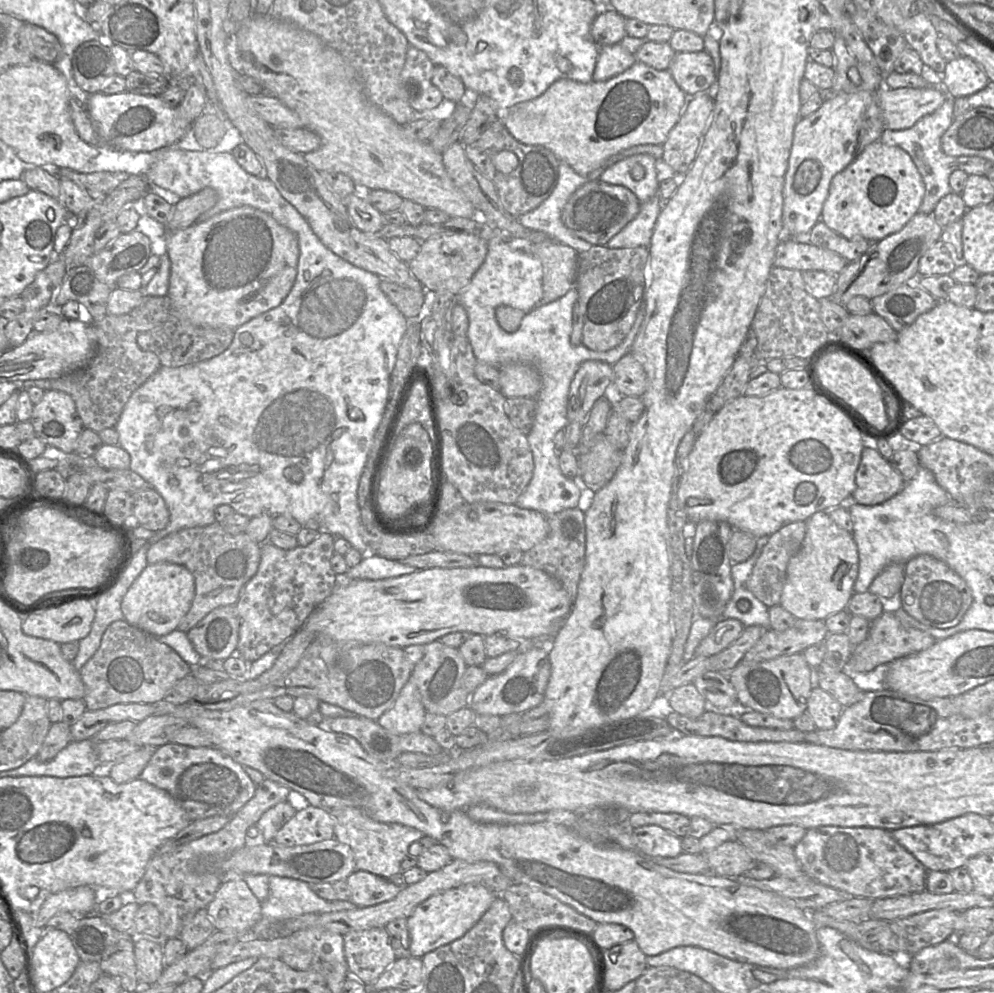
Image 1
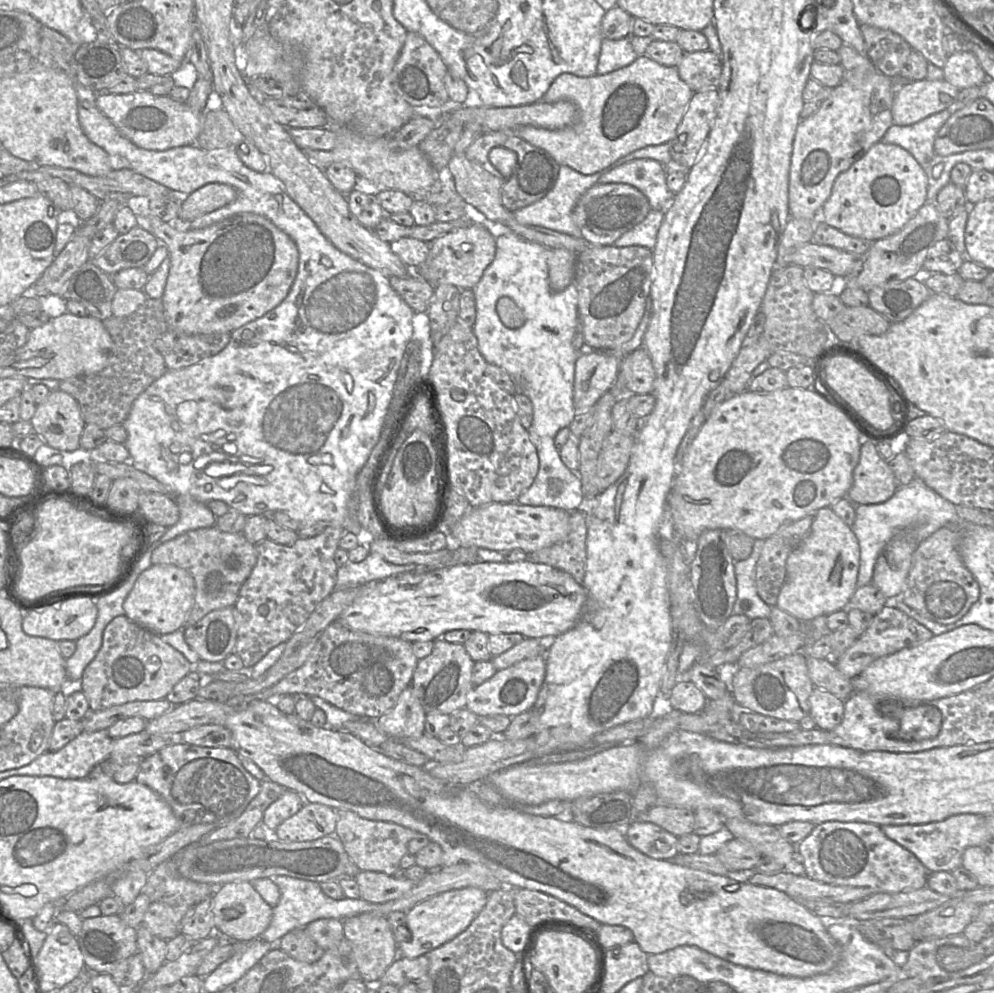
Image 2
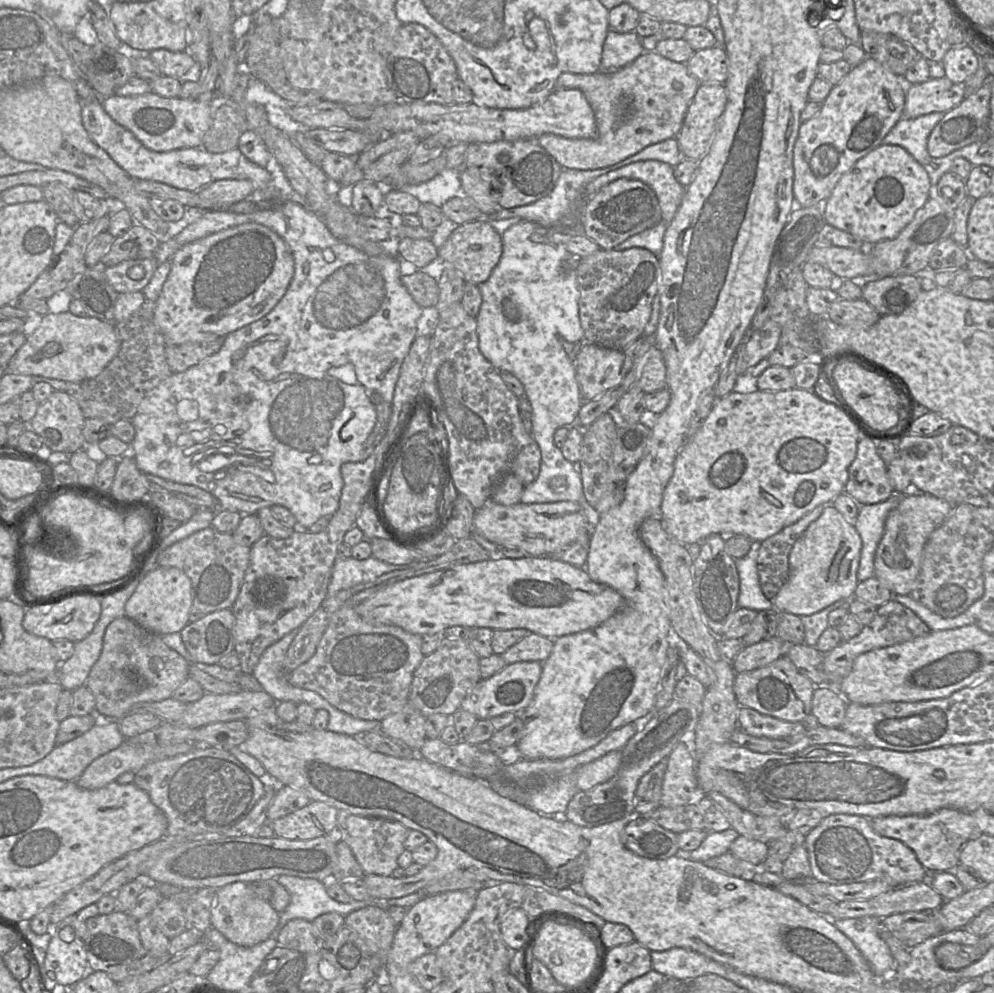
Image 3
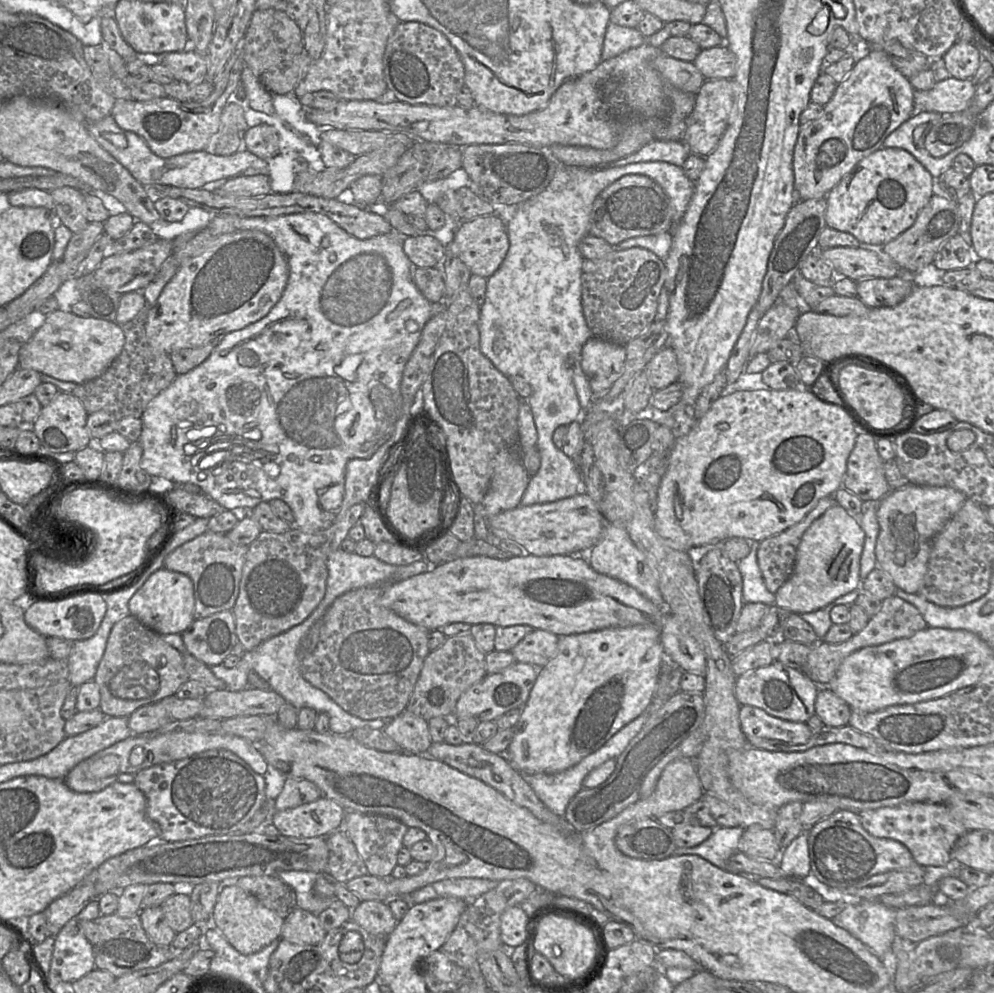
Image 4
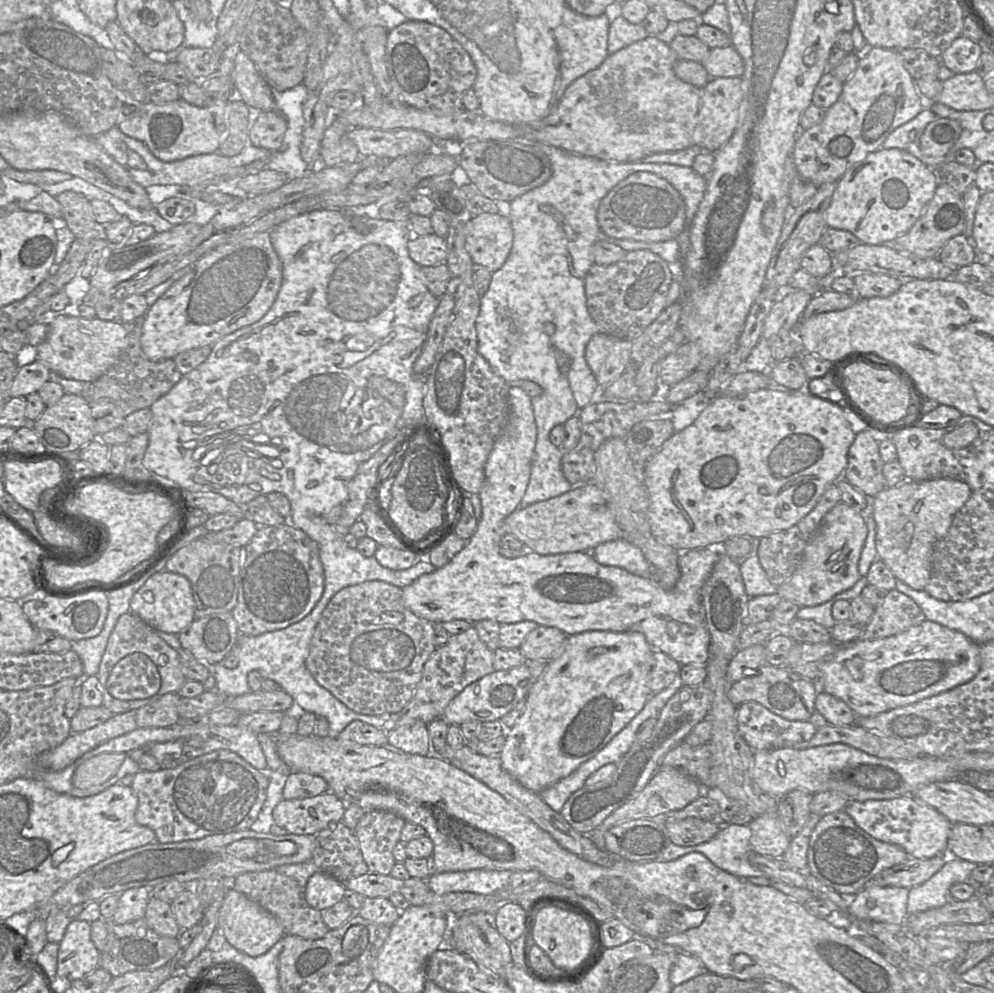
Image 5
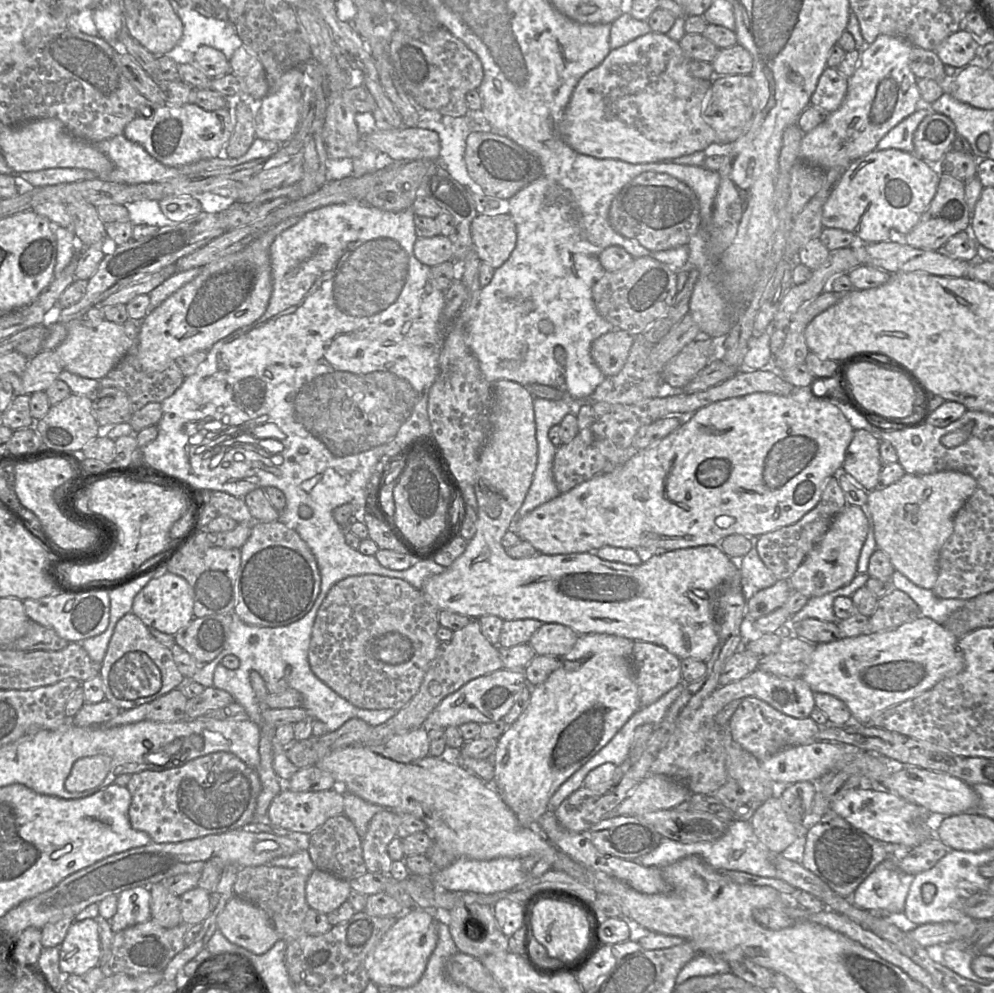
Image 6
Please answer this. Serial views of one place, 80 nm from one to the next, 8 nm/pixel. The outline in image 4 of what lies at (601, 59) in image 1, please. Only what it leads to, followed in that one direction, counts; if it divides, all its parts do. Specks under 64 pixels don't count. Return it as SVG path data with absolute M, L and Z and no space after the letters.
M609 22L602 49L602 60L615 57L631 48L642 45L646 37L637 27L620 26Z

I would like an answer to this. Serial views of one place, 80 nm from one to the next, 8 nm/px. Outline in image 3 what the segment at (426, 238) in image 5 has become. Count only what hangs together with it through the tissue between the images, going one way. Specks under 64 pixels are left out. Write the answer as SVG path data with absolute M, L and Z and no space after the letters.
M400 238L395 243L397 257L414 270L428 267L438 257L438 248L431 239Z

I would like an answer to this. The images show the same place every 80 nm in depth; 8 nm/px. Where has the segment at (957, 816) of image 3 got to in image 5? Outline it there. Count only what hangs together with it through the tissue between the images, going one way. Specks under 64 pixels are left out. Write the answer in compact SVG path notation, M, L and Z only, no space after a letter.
M914 797L849 801L844 811L871 837L900 846L910 857L929 859L947 852L948 837L953 824L936 809Z

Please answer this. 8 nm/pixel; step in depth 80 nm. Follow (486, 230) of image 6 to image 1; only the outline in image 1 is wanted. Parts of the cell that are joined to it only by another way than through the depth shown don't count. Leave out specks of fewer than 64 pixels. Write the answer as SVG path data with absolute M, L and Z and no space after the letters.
M444 231L421 241L419 253L407 264L412 275L422 284L426 292L446 291L457 295L469 285L483 264L487 252L488 242L477 235L461 231Z

